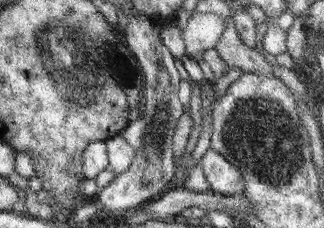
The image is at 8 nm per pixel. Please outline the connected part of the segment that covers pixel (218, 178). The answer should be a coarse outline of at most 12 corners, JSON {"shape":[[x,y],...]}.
{"shape":[[209,148],[200,161],[211,191],[243,192],[243,173]]}

